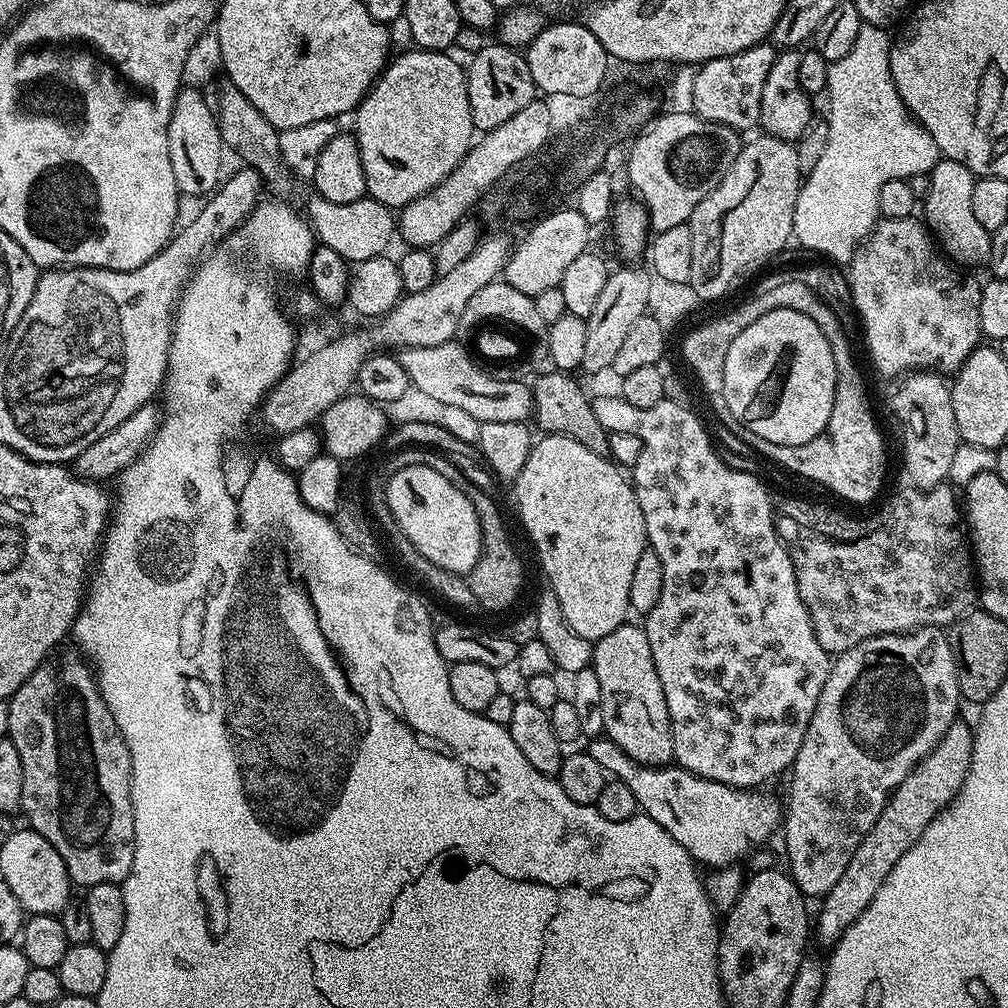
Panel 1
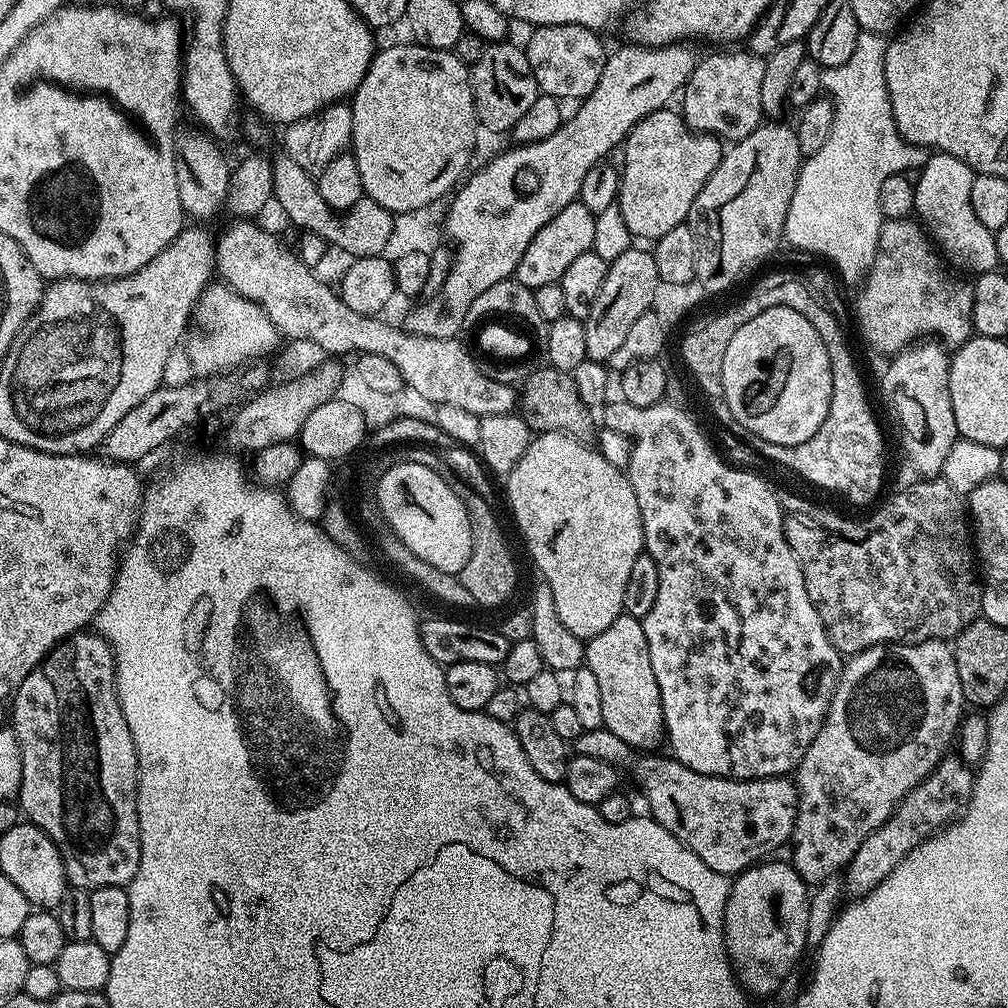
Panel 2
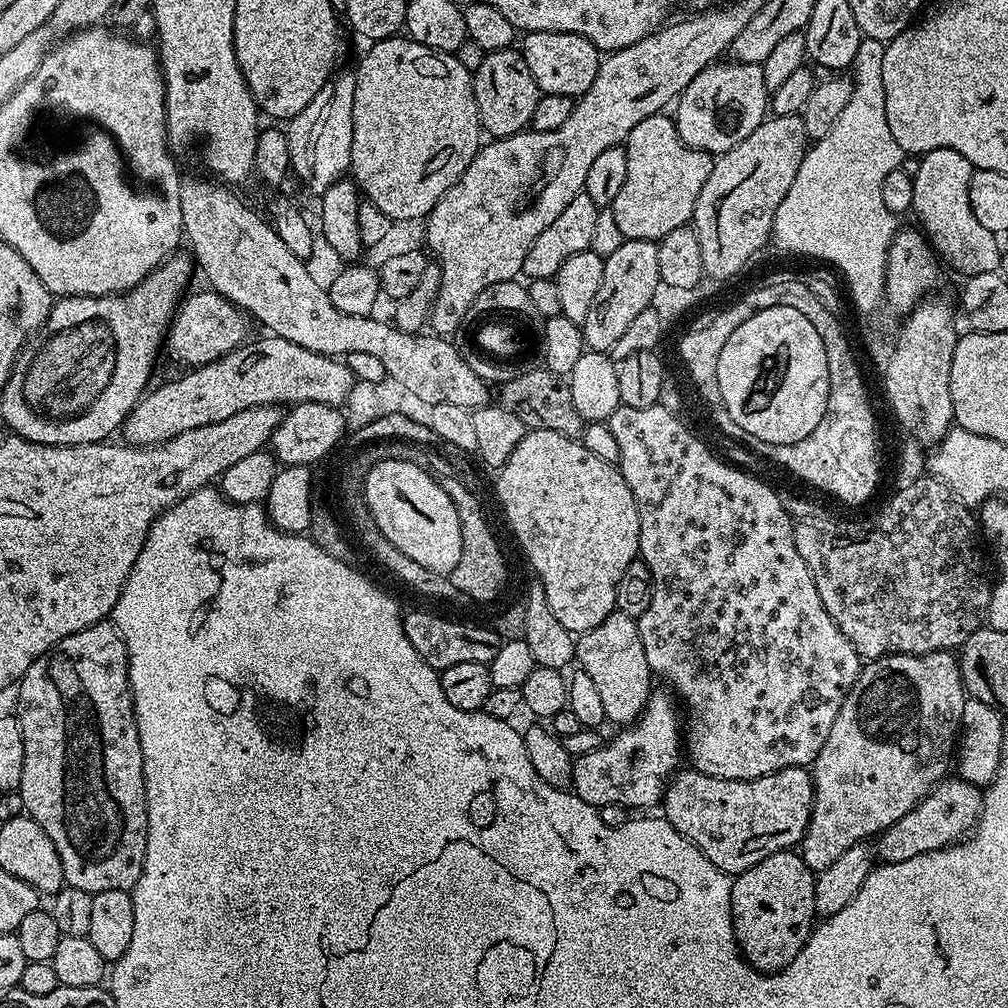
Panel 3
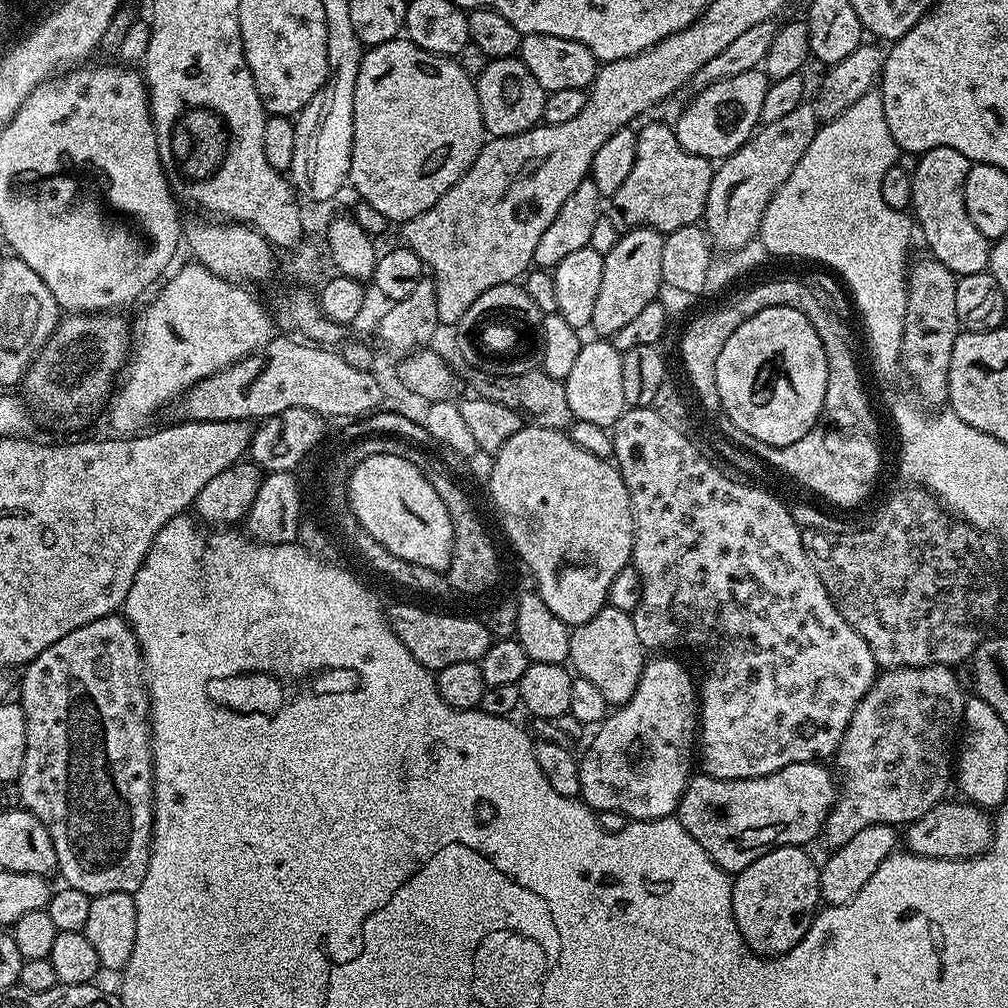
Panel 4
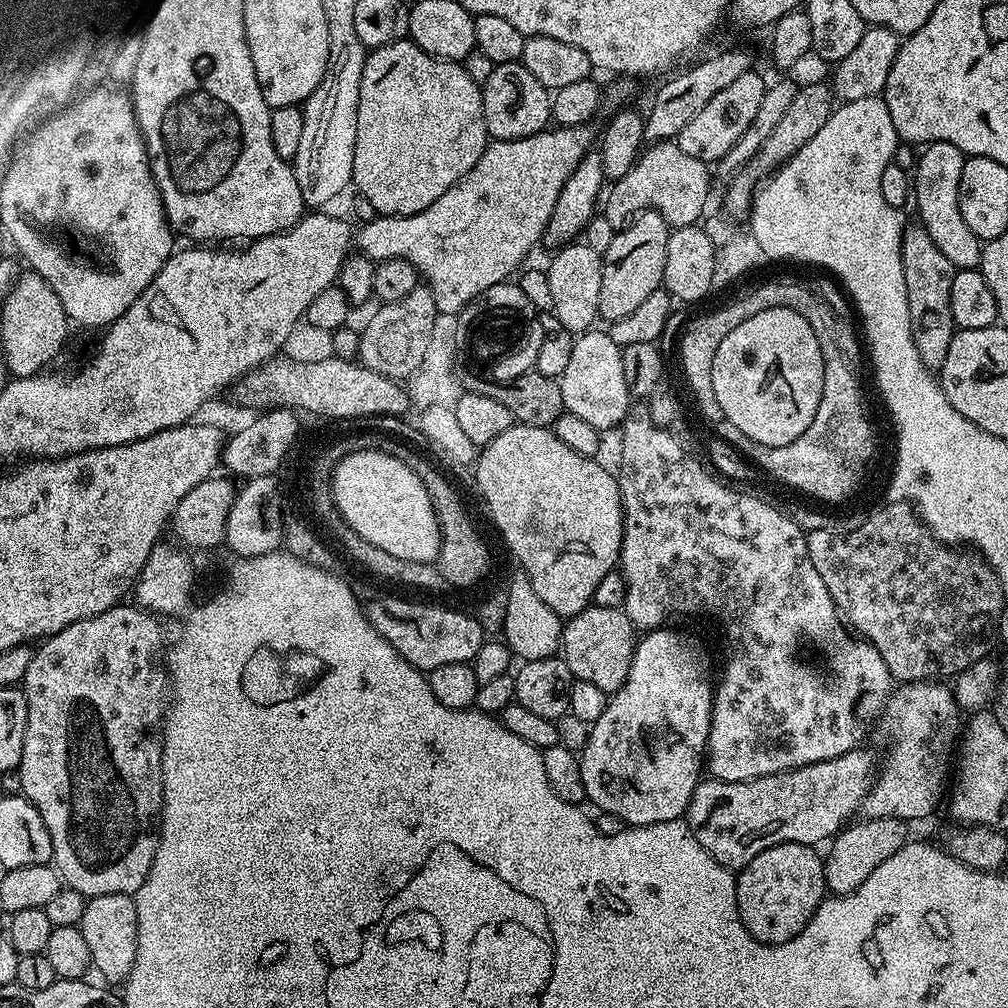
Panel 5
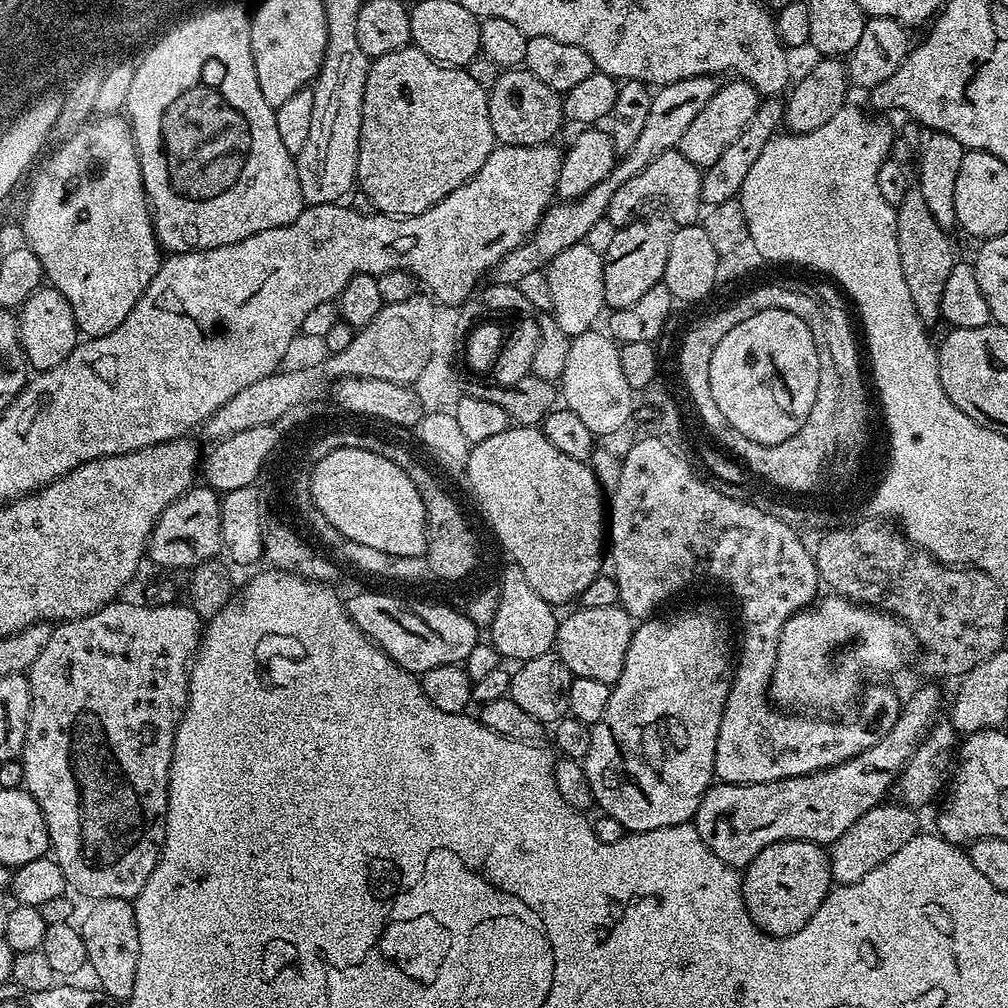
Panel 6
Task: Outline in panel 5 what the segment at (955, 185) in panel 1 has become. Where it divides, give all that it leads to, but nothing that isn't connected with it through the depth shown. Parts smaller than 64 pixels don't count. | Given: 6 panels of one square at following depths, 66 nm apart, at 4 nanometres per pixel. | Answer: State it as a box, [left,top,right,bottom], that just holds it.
[914,142,981,268]

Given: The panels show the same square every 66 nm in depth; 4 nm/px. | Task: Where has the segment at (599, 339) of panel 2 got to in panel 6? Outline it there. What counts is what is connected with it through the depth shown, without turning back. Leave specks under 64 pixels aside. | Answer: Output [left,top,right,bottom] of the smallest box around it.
[603,206,674,309]

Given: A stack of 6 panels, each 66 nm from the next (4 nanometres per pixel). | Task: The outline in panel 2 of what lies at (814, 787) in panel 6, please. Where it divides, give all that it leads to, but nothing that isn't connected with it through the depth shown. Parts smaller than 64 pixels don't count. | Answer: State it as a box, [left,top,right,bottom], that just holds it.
[636,754,796,876]

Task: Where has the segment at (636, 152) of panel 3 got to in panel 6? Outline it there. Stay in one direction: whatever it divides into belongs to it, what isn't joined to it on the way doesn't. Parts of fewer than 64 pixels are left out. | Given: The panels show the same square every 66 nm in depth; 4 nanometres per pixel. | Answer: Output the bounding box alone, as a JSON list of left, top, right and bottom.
[606,150,702,228]

